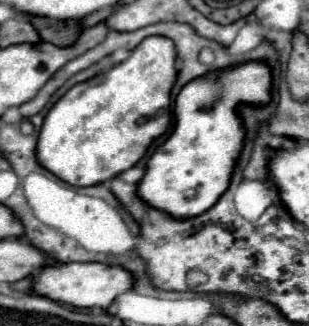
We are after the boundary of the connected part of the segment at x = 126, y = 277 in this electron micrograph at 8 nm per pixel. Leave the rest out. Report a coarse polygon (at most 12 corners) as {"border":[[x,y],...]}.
{"border":[[101,262],[43,266],[33,294],[107,310],[133,276]]}

